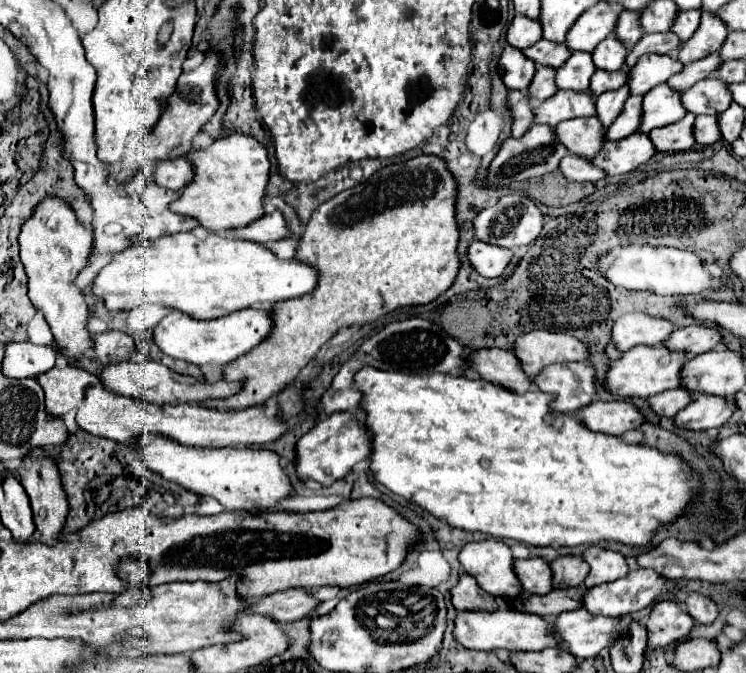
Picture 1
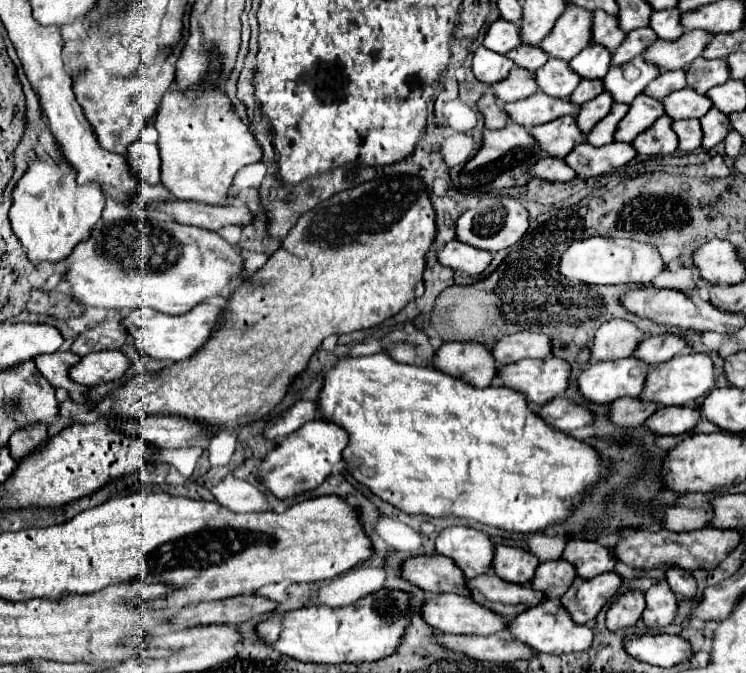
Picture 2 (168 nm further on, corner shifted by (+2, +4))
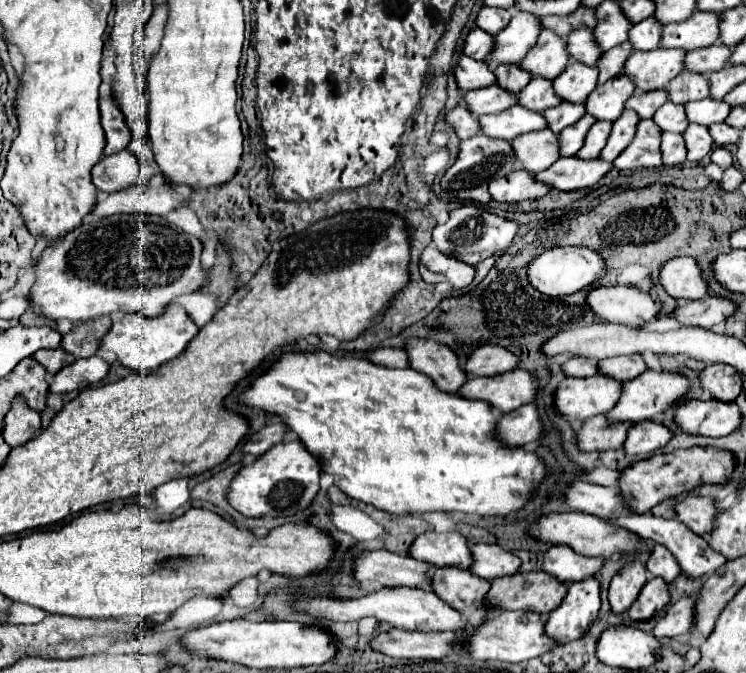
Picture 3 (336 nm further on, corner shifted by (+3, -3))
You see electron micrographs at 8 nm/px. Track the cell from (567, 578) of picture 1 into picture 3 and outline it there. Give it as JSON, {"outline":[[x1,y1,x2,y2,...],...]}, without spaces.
{"outline":[[544,570,520,572,512,578,496,578,488,602,500,610,528,610,548,616,560,606,566,592,566,584]]}

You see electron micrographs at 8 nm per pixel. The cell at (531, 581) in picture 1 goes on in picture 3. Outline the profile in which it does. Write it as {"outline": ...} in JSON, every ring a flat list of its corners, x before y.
{"outline":[[474,544,472,556,474,556,474,566,470,572,490,582,502,576,514,576,522,566,522,560,516,554,506,552,500,546]]}

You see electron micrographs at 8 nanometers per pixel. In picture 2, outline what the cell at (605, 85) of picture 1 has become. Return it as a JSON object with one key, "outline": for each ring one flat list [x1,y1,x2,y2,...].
{"outline":[[585,79,577,85,577,91,573,91,573,95,569,99,573,99,573,103,577,103,577,105,583,105,585,101,595,99,601,91,603,91,603,85,599,79,591,79,591,81]]}

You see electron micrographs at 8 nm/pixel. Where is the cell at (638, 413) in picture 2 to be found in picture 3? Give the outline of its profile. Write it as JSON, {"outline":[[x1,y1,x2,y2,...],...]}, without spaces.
{"outline":[[606,414,592,416,578,430,580,448,582,450,622,448,632,424,634,422,610,422]]}

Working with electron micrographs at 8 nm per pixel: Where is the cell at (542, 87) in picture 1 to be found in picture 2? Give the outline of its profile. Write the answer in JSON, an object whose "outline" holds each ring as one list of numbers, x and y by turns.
{"outline":[[513,67,509,75,503,81,497,81,491,85,499,103,511,103,525,99,537,91,535,75,529,71,523,71,519,67]]}

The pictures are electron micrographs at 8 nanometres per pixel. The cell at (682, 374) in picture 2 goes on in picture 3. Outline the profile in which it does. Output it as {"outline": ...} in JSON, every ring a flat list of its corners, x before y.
{"outline":[[646,370,644,374,640,374,640,378,634,378,632,382,624,382,624,390,620,396,620,402,608,412,610,420,632,420,632,422,640,422,640,420,656,420,662,416,662,412,666,412,672,404,676,404,678,400,686,398,688,390,690,390,690,378,680,374,680,372,654,372,654,370]]}

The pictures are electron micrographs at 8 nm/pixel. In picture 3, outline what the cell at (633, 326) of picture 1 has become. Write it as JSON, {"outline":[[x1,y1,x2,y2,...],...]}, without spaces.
{"outline":[[574,356,562,364,566,376,576,376,576,378,586,378,598,374,598,362,596,360,586,360,582,356]]}

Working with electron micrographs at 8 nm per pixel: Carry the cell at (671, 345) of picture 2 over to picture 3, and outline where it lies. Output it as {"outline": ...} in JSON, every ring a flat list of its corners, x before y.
{"outline":[[640,354,606,358,606,360,600,360,598,366,600,366,600,374,608,374,608,376,622,380,622,382,632,380,632,378,636,378,648,370,648,366]]}

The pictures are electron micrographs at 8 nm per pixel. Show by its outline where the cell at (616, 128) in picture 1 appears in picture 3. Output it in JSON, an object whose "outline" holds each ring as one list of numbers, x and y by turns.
{"outline":[[598,120,592,128,590,128,590,132,588,132,588,136,586,136,586,142,584,142,584,146,580,148,580,158,598,158,600,156,600,152,602,152,602,148,606,146,606,140,608,140,608,136,610,136,610,130,612,130,612,122,604,122,604,120]]}

